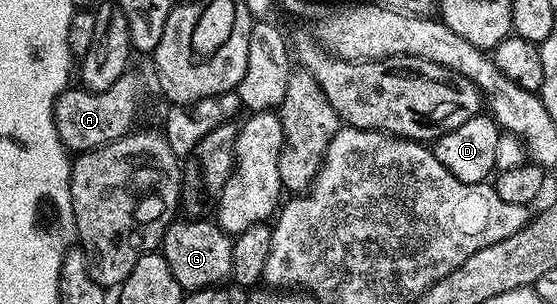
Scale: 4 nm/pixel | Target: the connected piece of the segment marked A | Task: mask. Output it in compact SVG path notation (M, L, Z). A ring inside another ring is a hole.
M143 60L140 66L128 65L121 76L117 76L113 88L108 90L64 89L55 100L55 123L61 140L68 151L82 152L95 150L106 142L112 142L132 133L135 121L139 118L139 109L159 94L159 77L150 61Z

